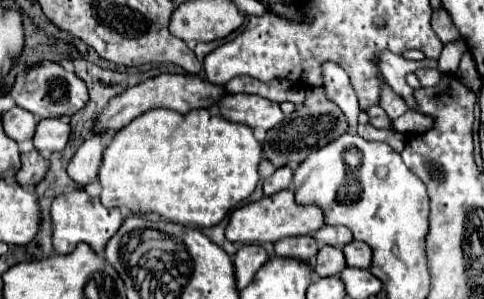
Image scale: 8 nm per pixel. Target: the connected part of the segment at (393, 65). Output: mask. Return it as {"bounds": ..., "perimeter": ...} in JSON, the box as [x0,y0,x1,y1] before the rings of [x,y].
{"bounds":[375,50,437,106],"perimeter":[[[383,50],[379,54],[379,60],[375,60],[375,64],[379,66],[379,70],[385,76],[385,80],[391,82],[391,88],[397,94],[401,94],[409,106],[415,106],[415,100],[413,100],[413,90],[405,82],[405,74],[415,72],[419,68],[437,68],[437,60],[425,58],[425,60],[415,62],[415,60],[405,60],[403,56],[387,52],[387,50]]]}

